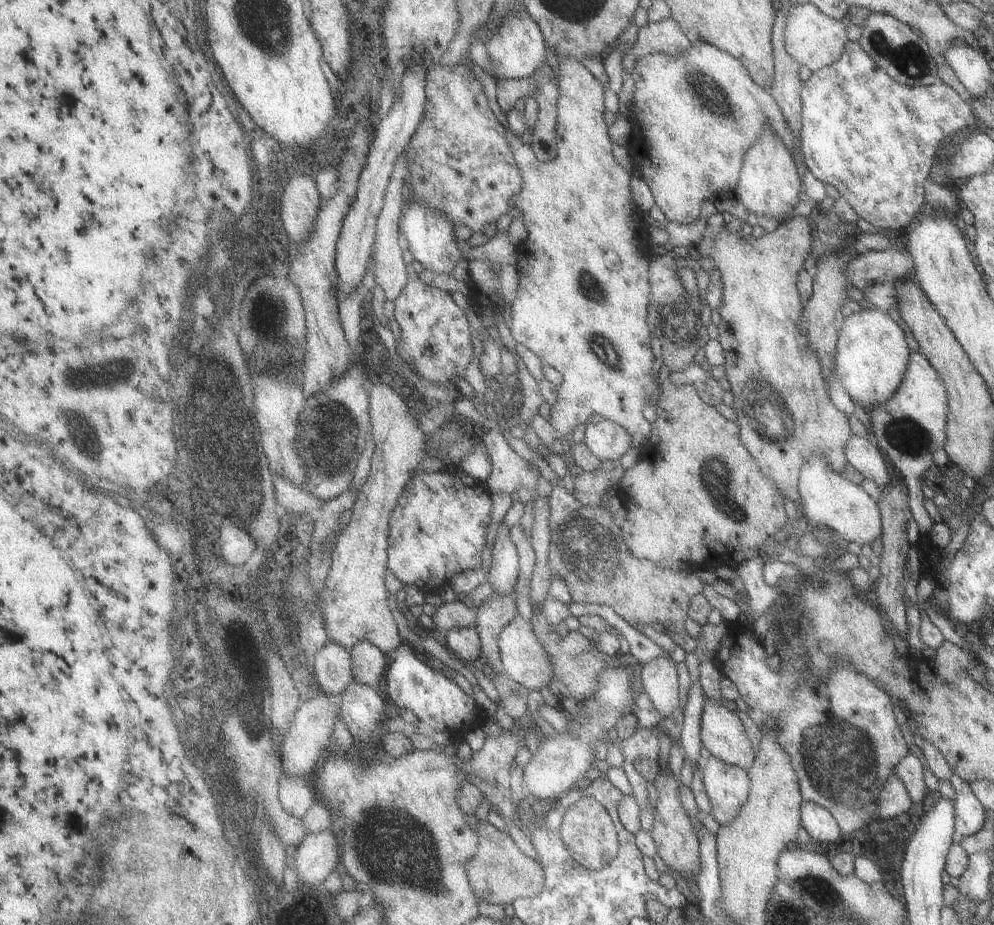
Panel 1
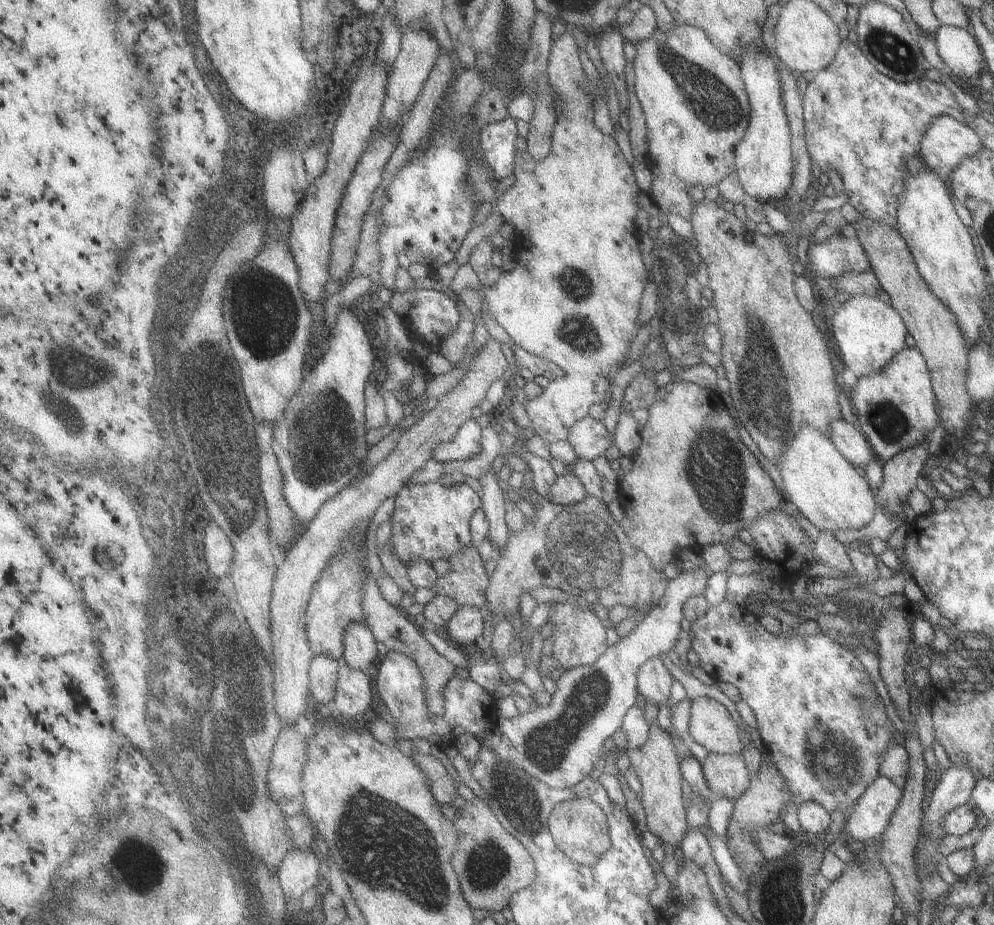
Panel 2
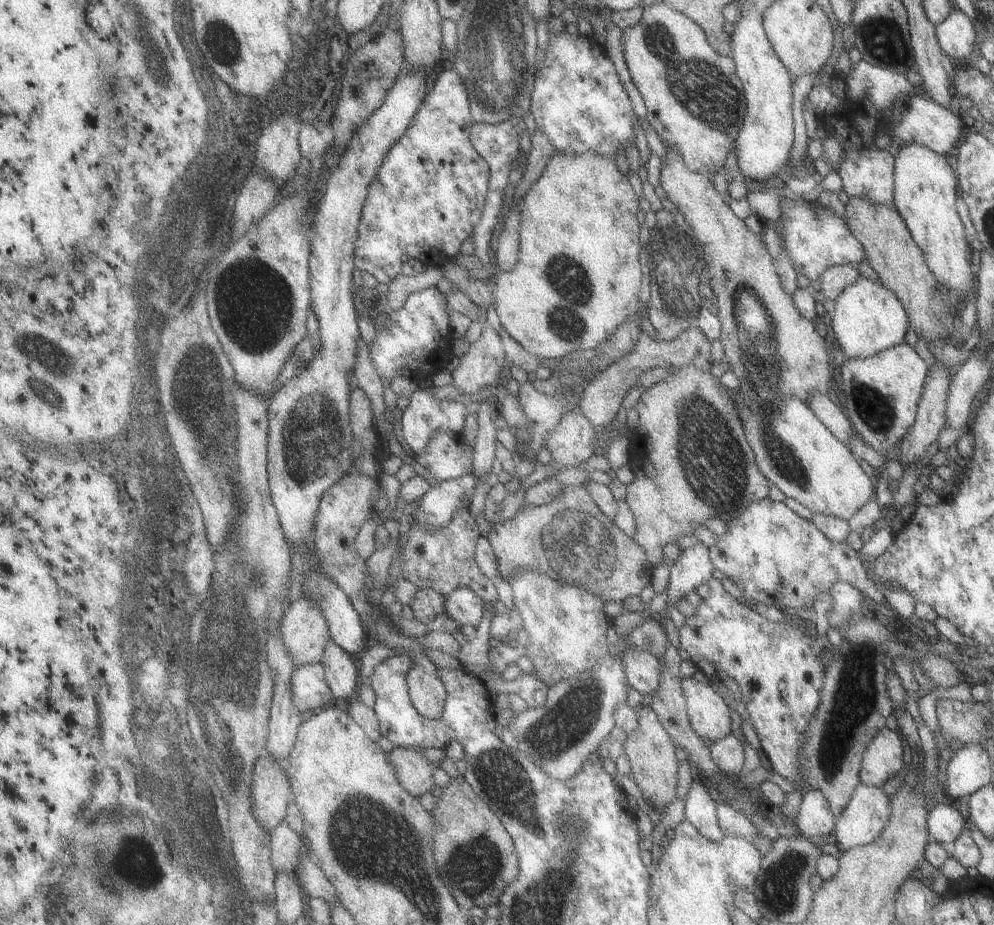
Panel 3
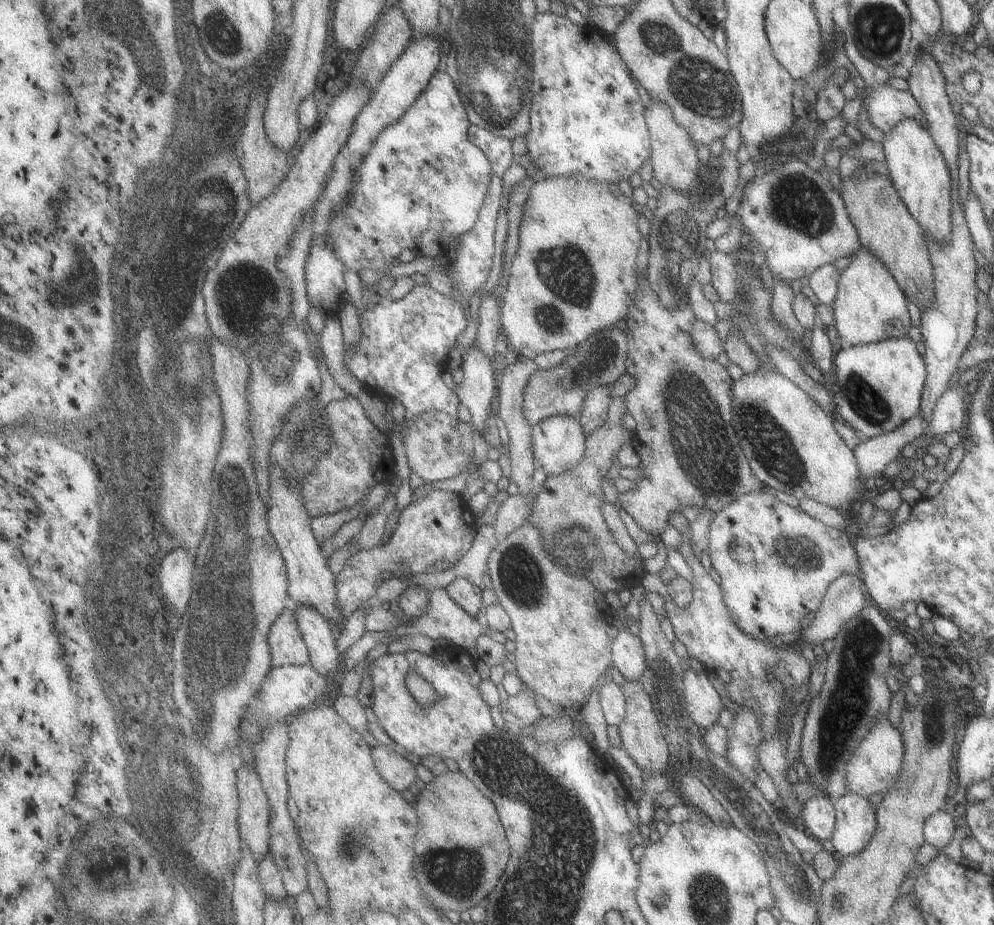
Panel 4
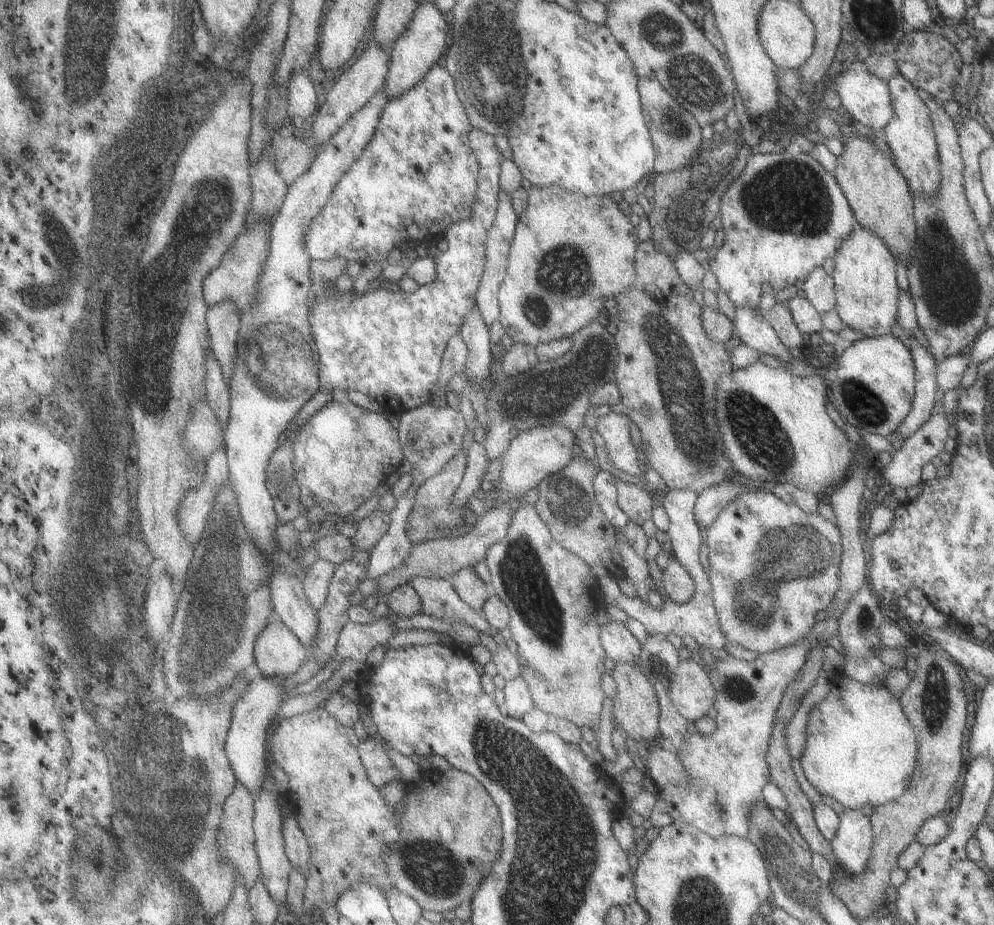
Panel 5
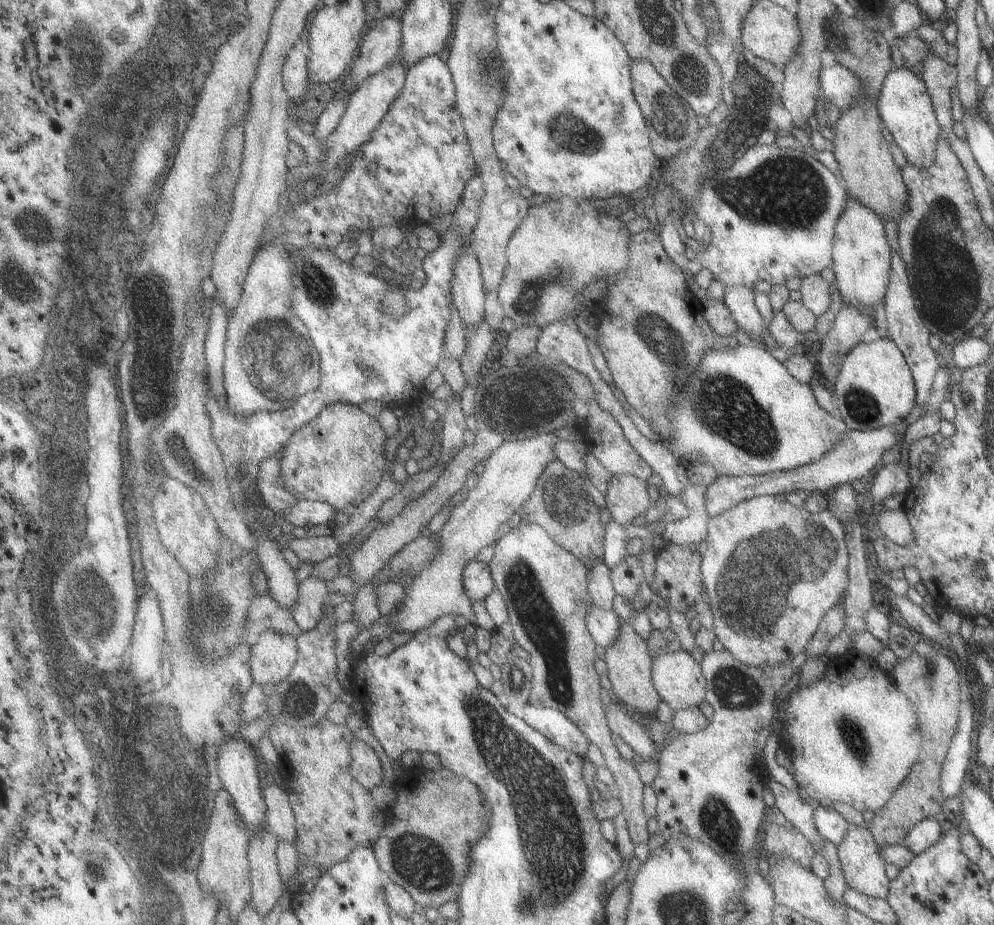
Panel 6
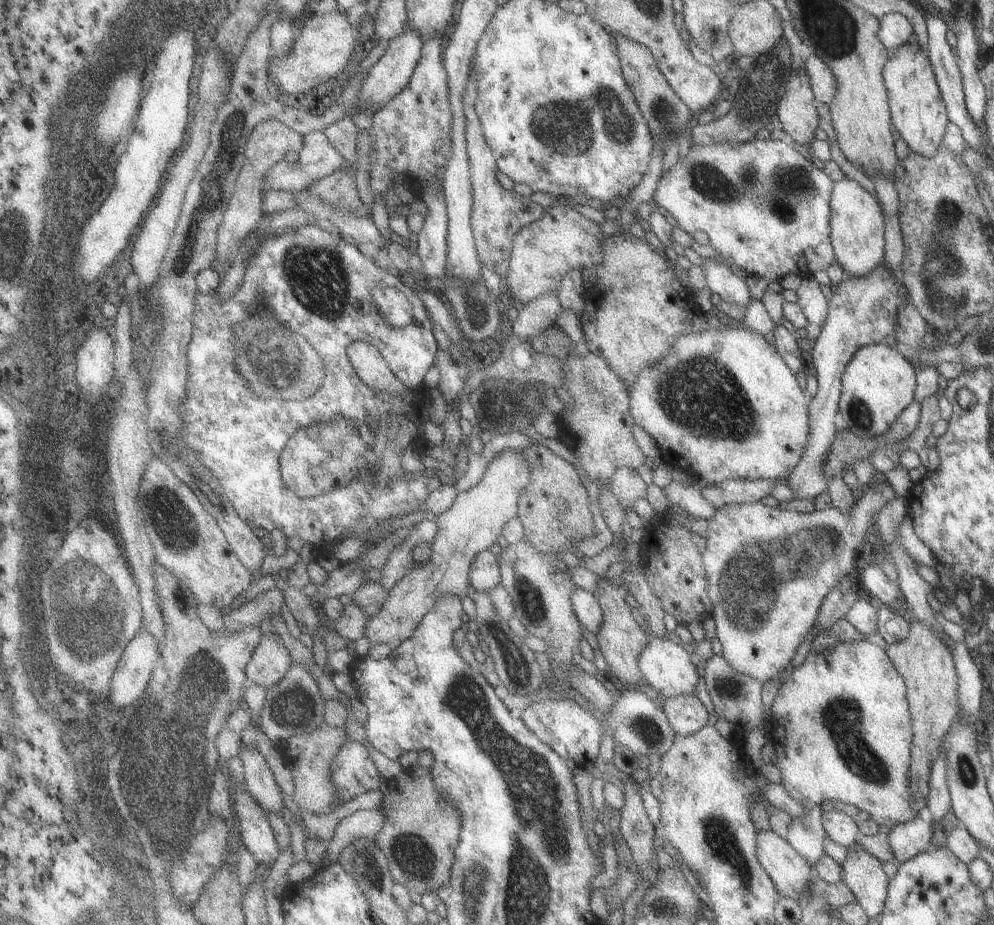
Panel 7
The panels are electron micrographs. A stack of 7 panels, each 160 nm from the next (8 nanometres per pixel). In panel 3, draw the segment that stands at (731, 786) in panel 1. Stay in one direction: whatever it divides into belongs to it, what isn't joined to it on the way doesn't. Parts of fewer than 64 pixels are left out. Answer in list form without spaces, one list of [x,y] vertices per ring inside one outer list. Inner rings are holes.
[[[731,733],[729,736],[713,742],[710,746],[710,755],[721,770],[733,777],[744,774],[746,752],[743,752],[741,739],[737,738],[735,734]]]

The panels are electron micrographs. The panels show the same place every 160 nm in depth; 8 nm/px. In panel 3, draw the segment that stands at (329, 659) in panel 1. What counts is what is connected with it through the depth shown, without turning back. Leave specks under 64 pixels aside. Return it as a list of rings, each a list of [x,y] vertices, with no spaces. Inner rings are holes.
[[[323,663],[299,666],[292,676],[292,691],[294,701],[303,710],[327,707],[336,700]]]

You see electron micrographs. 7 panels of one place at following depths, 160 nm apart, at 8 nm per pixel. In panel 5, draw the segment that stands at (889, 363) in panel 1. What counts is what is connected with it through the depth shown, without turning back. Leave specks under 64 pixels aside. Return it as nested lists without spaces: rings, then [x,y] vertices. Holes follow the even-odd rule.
[[[855,222],[841,248],[832,256],[834,309],[845,327],[859,330],[866,337],[889,335],[896,322],[899,289],[895,283],[895,261],[884,242]]]

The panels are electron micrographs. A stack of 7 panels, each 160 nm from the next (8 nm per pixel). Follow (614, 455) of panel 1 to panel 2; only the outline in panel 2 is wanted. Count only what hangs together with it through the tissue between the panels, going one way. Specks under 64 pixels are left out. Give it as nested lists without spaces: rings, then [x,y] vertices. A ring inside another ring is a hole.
[[[591,414],[584,419],[581,419],[579,423],[573,425],[572,430],[569,433],[568,440],[575,449],[575,452],[579,457],[594,461],[600,457],[604,457],[607,454],[607,450],[611,446],[615,446],[615,436],[603,424],[600,420],[595,420]]]

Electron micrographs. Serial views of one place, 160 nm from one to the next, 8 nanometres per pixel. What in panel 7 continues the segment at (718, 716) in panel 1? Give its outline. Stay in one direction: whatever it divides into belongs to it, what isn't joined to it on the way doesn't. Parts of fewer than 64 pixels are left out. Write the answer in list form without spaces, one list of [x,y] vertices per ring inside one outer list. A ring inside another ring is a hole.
[[[653,635],[649,638],[648,646],[640,654],[640,669],[648,684],[665,698],[693,695],[697,684],[701,682],[699,668],[691,662],[691,654],[685,648],[675,642]]]

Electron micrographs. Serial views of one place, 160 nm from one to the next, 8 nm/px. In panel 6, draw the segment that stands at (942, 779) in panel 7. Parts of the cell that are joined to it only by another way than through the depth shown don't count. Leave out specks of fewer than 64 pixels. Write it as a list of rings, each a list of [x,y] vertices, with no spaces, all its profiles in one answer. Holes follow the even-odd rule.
[[[961,664],[957,670],[960,676],[960,703],[957,709],[956,731],[945,753],[938,780],[944,799],[959,794],[960,786],[968,772],[969,758],[971,758],[971,733],[976,729],[971,704],[969,704],[971,684],[967,682],[965,670]]]

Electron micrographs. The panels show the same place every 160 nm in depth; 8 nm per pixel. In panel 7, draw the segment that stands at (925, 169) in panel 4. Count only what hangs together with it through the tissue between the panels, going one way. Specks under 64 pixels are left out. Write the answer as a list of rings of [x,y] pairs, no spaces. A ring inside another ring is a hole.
[[[905,42],[903,45],[895,52],[895,56],[884,64],[882,70],[890,124],[897,130],[900,139],[907,144],[911,153],[930,157],[941,145],[944,128],[948,123],[946,110],[928,55],[923,54],[919,46],[917,52],[913,52],[908,46],[910,44]]]

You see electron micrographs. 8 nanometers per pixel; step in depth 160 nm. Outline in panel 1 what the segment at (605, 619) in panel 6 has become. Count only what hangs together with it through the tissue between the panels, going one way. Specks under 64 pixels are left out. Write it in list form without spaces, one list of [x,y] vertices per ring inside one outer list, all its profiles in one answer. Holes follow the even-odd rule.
[[[655,658],[642,664],[641,680],[644,692],[662,718],[672,718],[678,712],[679,674],[677,663],[667,658]]]

